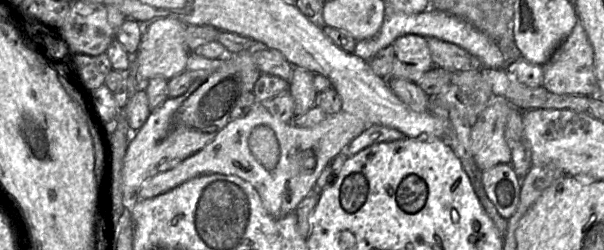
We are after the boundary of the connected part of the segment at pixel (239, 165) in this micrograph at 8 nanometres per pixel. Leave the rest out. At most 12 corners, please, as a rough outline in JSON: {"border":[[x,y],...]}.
{"border":[[256,101],[135,199],[234,175],[269,215],[296,211],[371,126],[342,110],[314,127]]}

